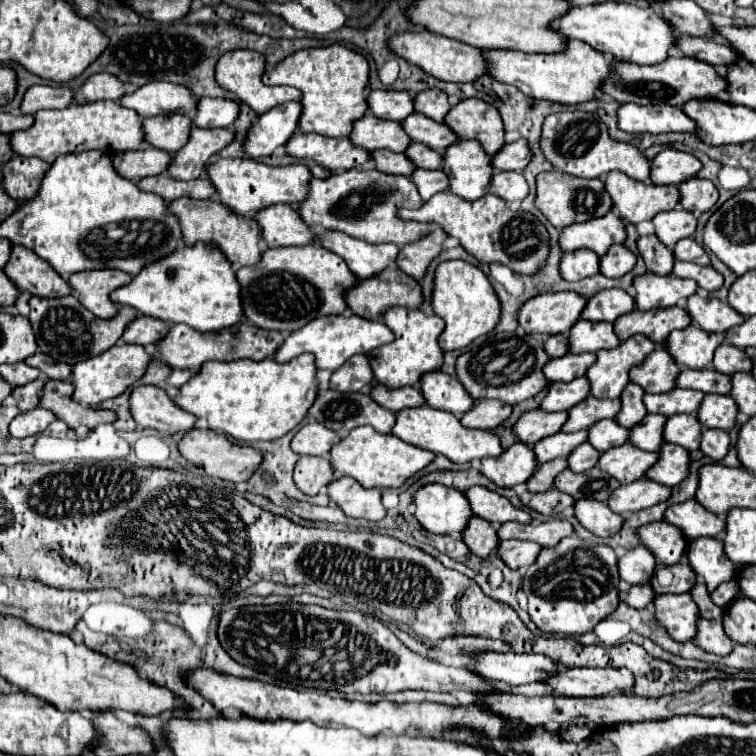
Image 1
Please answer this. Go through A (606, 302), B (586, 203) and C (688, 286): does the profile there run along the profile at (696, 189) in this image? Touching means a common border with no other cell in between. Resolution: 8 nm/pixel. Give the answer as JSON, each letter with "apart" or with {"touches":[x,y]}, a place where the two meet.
{"A":"apart","B":"apart","C":"apart"}

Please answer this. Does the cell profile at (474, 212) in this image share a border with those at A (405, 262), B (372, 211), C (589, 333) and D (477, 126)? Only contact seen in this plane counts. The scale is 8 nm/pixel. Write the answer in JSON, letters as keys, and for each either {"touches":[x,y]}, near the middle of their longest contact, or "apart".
{"A":{"touches":[441,227]},"B":{"touches":[412,219]},"C":"apart","D":"apart"}

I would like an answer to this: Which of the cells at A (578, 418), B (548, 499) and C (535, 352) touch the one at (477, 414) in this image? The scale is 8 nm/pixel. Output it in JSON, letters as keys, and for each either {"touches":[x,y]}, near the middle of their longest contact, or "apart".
{"A":"apart","B":"apart","C":{"touches":[495,398]}}

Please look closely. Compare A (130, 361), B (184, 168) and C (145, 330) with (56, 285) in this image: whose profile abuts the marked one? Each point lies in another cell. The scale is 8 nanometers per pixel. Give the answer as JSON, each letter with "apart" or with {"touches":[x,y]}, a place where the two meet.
{"A":"apart","B":"apart","C":"apart"}

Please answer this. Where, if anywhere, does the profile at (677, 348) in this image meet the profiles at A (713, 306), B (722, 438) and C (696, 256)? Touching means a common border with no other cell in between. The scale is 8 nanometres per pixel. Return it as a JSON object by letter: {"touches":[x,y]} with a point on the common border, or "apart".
{"A":{"touches":[705,330]},"B":"apart","C":"apart"}

